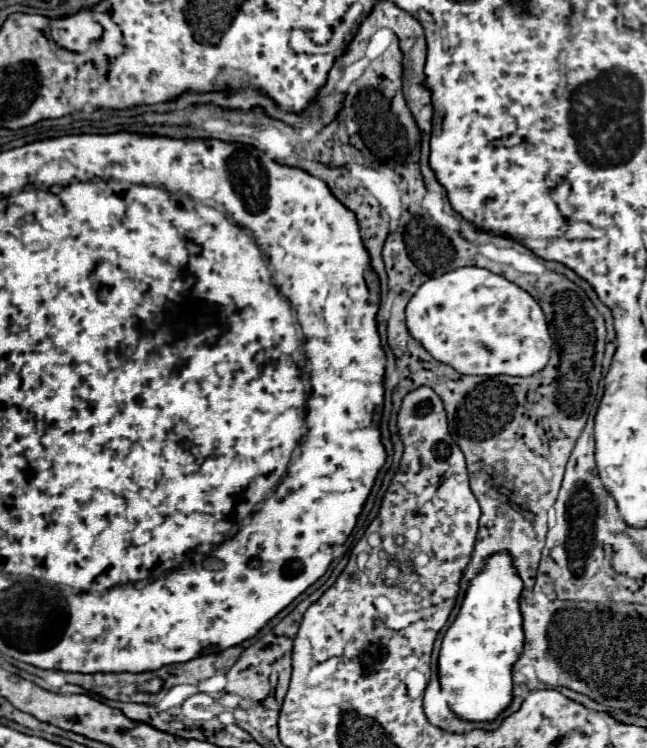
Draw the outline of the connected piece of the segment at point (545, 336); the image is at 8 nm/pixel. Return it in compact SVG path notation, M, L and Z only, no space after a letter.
M477 266L457 268L427 280L407 304L407 328L435 360L451 364L461 374L533 376L547 366L553 348L549 324L539 302L503 276Z

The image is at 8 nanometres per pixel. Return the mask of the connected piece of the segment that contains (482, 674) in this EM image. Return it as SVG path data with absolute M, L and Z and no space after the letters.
M509 554L491 556L485 562L485 572L481 572L475 580L471 580L459 616L443 638L439 654L441 690L449 702L449 708L453 708L453 712L457 712L457 716L461 716L463 720L493 720L511 702L511 688L513 688L511 666L523 650L523 626L519 612L521 588L523 582L517 576L517 572L513 572L511 556Z

